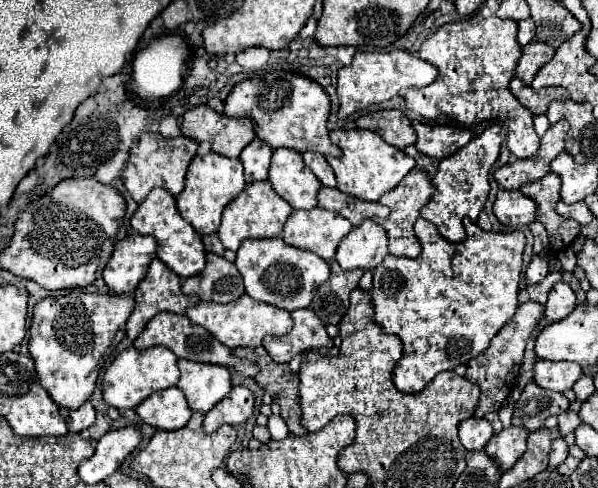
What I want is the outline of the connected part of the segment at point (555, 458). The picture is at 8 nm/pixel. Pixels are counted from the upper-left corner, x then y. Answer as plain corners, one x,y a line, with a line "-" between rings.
564,438
554,440
554,442
552,442
552,450
550,450
548,470
556,470
566,458
568,458
568,444
564,442

